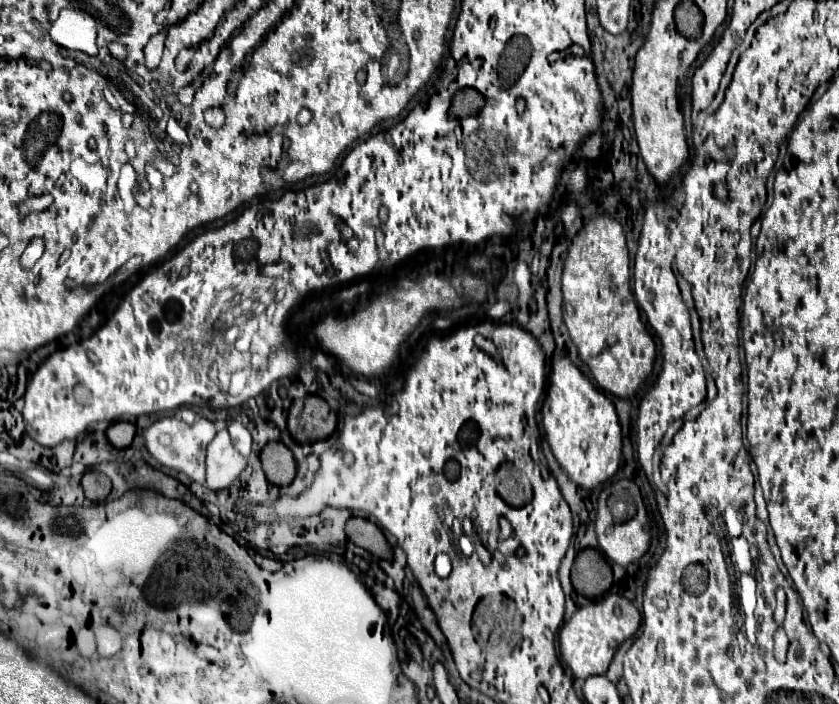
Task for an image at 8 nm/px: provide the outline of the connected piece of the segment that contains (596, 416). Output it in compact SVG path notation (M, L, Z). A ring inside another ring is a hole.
M552 357L546 399L540 409L544 437L566 475L580 487L592 489L608 481L620 469L622 435L610 397L594 389L568 357Z

